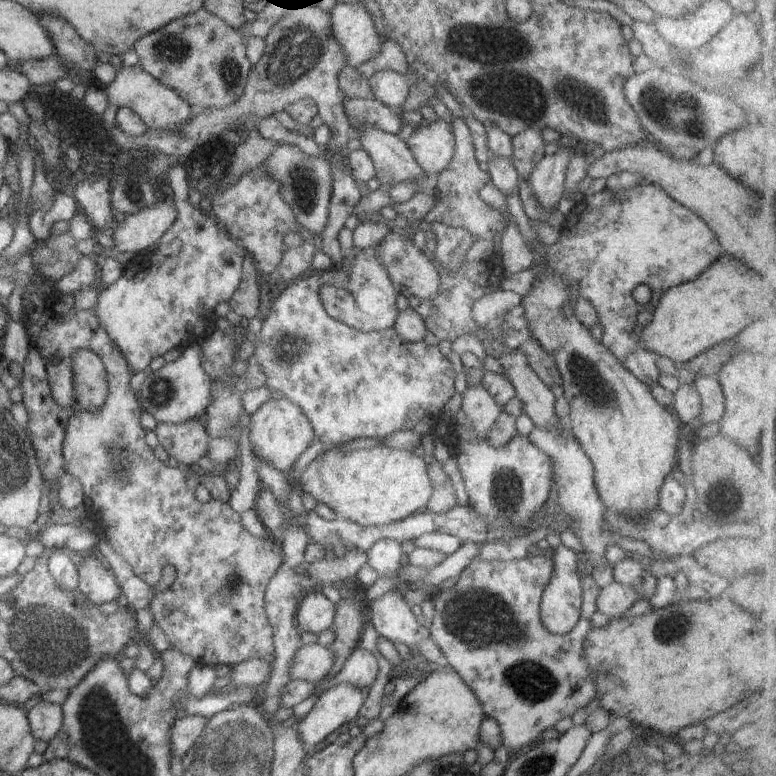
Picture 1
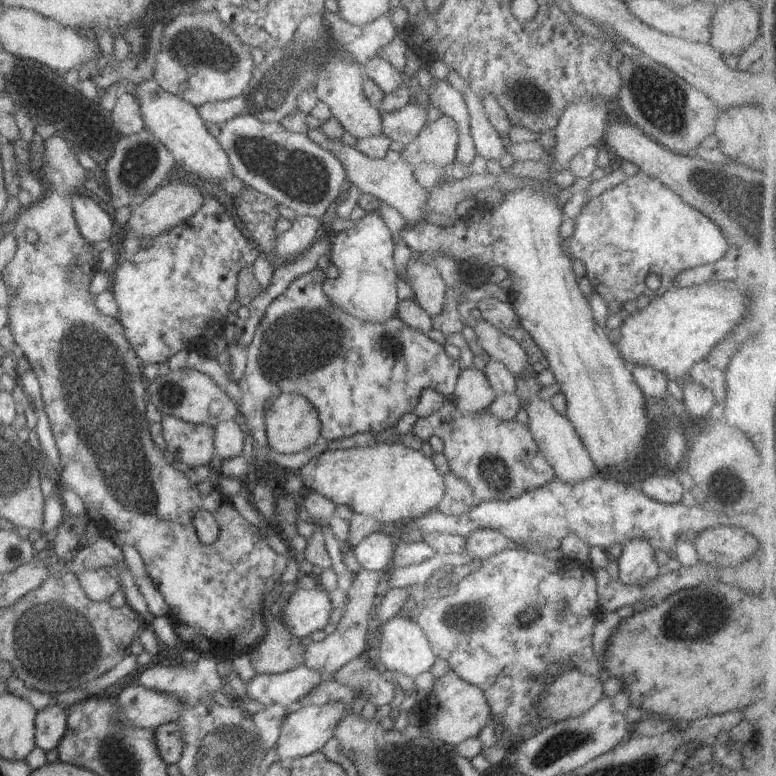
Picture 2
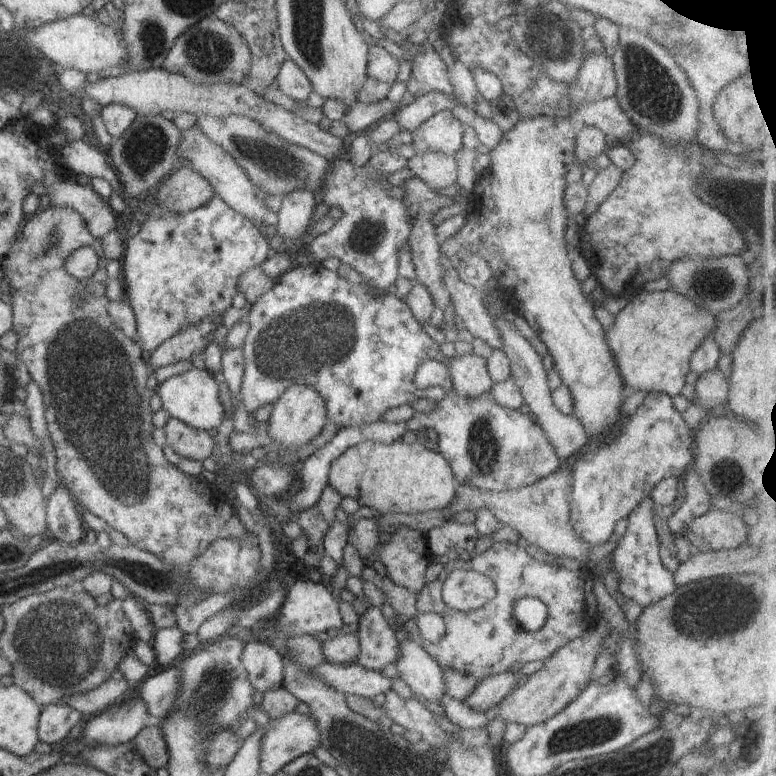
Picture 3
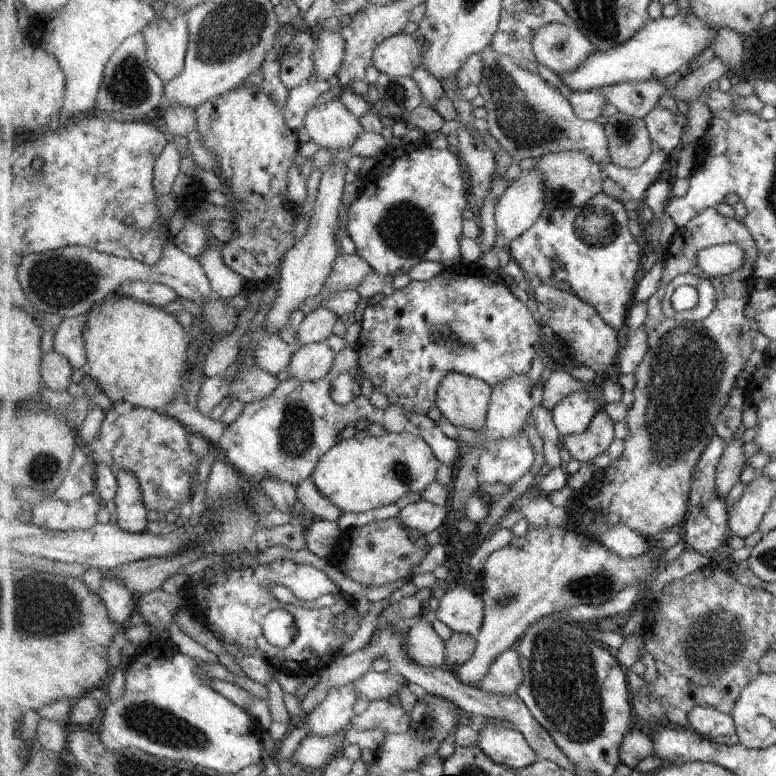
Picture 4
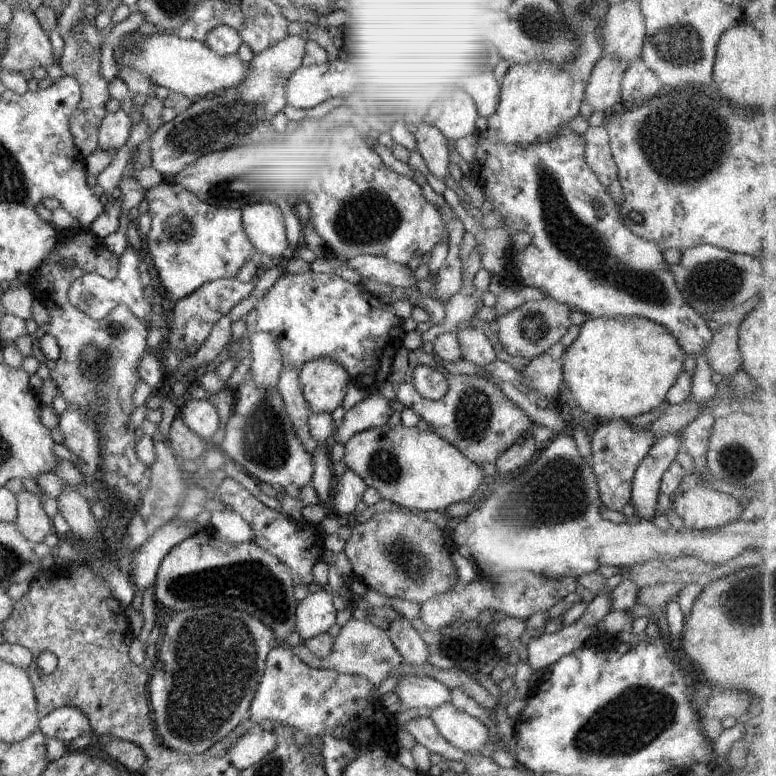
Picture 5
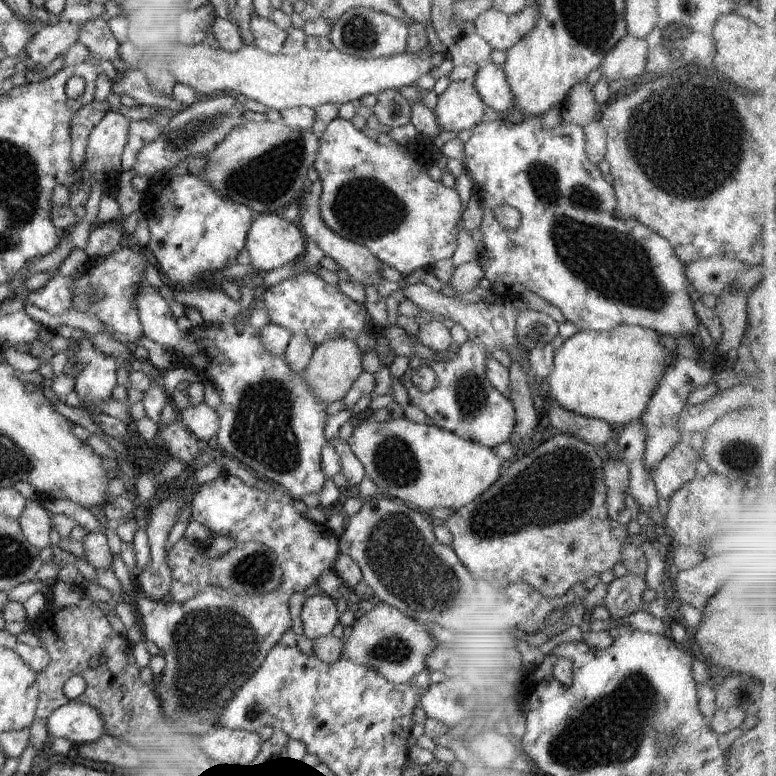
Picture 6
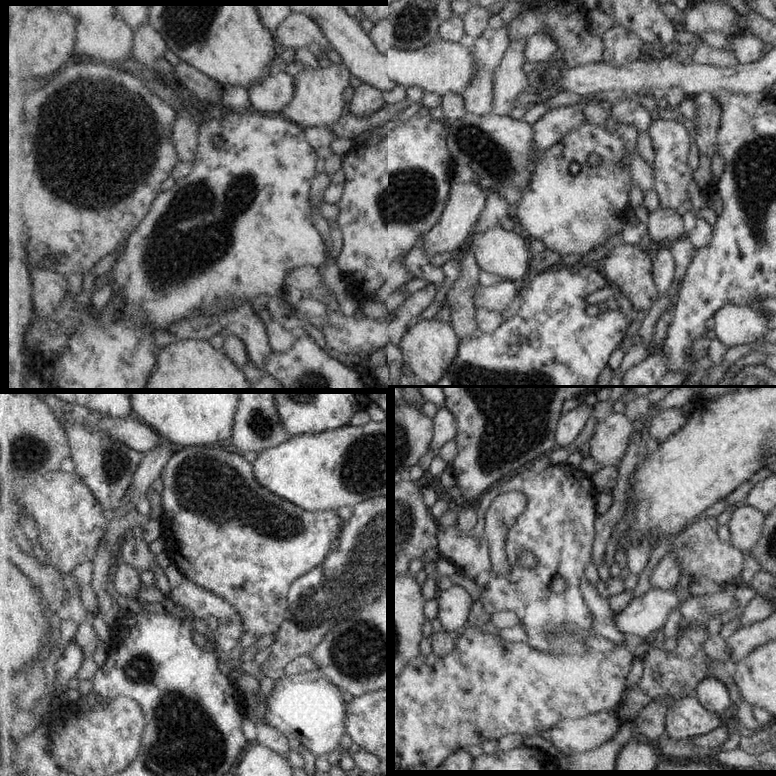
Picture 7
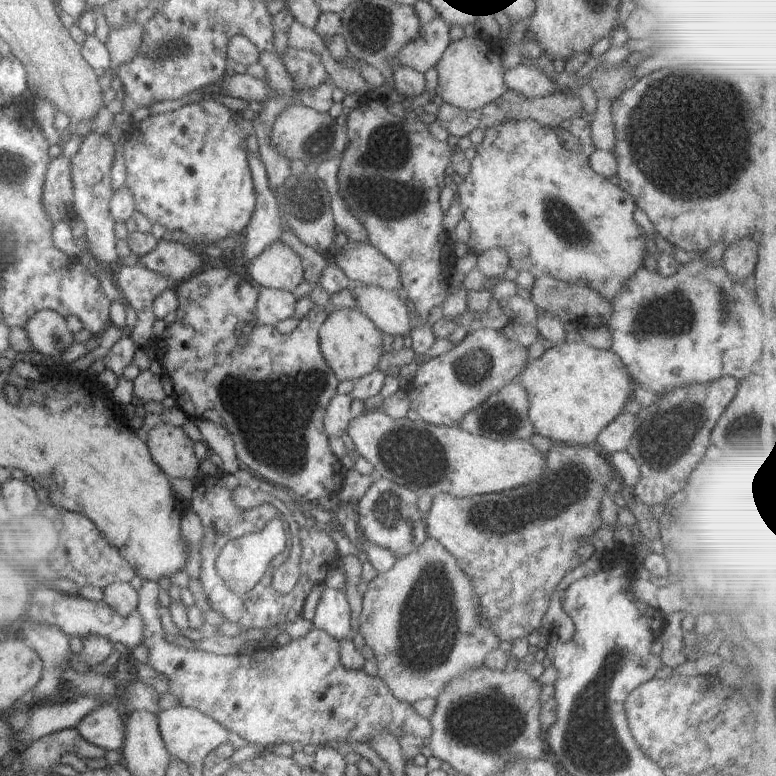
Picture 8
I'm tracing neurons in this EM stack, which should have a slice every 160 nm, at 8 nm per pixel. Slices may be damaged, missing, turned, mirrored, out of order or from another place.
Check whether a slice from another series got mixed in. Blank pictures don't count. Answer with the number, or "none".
none

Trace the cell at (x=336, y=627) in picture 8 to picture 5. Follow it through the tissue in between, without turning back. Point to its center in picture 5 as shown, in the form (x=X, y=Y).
(x=316, y=614)

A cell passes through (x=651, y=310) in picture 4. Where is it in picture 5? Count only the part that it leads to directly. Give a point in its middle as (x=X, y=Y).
(x=97, y=372)

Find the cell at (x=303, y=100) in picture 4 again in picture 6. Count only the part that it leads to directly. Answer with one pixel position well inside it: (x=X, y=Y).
(x=491, y=82)

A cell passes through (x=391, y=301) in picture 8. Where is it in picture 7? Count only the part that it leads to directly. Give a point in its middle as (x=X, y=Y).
(x=344, y=335)

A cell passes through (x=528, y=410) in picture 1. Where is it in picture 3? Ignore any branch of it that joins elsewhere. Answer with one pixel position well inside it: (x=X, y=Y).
(x=468, y=301)

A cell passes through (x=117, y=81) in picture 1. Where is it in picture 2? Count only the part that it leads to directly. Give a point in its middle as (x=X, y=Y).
(x=177, y=124)

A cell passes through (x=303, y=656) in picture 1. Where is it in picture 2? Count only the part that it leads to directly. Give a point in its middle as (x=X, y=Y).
(x=352, y=638)

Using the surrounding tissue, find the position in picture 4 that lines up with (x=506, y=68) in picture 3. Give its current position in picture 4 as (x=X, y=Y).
(x=269, y=68)

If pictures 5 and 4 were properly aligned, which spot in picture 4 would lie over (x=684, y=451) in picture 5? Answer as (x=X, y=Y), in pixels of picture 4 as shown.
(x=91, y=451)

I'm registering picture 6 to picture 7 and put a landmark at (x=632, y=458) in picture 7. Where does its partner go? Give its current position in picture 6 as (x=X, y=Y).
(x=150, y=465)

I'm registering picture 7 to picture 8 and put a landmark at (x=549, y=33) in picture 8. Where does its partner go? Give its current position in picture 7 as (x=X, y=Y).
(x=234, y=39)

